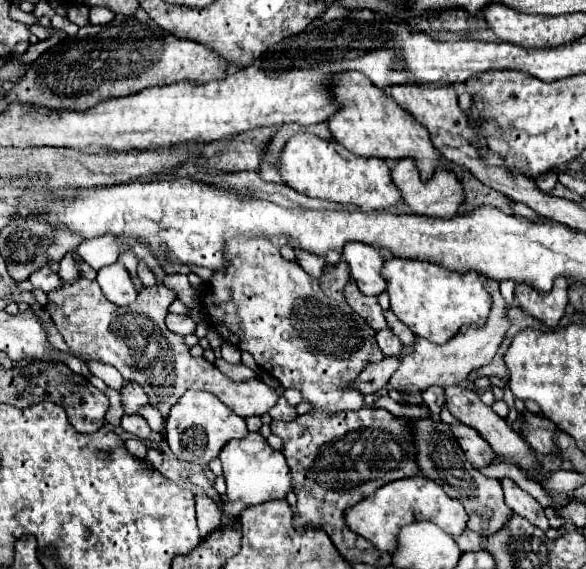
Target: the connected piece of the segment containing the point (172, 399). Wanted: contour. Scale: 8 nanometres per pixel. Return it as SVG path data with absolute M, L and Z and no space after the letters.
M83 277L49 293L47 309L55 319L59 333L71 347L71 355L89 355L93 361L113 365L123 379L137 381L145 389L149 405L157 407L163 419L169 417L171 407L187 389L203 389L217 395L239 417L263 415L277 403L277 391L267 387L261 379L249 379L241 383L231 381L207 359L195 359L189 353L185 339L165 327L167 307L177 297L173 289L165 287L163 283L151 287L135 285L135 289L137 301L127 307L119 307L105 299L99 285Z

